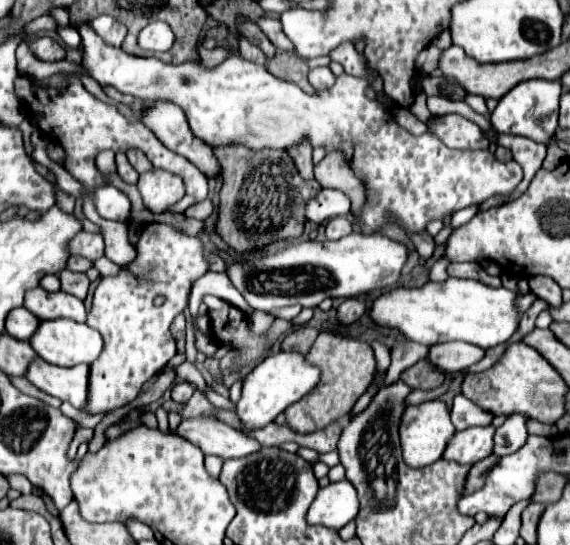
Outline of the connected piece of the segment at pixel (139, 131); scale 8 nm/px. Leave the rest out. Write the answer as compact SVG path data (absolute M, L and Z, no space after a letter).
M18 77L16 79L16 95L20 95L20 101L22 101L22 105L26 105L26 111L30 115L42 113L42 117L38 119L38 127L44 131L46 137L58 141L66 149L64 167L68 167L68 171L76 179L80 179L86 187L104 185L102 173L96 169L96 163L94 163L94 159L100 151L112 149L116 153L118 151L126 153L130 149L138 149L150 159L150 163L154 167L162 167L162 169L168 169L168 171L180 175L186 183L186 195L196 199L194 205L202 203L208 197L208 179L200 173L198 167L194 167L186 157L166 149L164 143L148 127L144 127L144 123L132 123L114 105L108 105L108 103L96 99L92 93L88 93L82 87L82 83L78 79L72 79L70 87L66 91L56 91L56 89L44 91L38 87L38 95L36 95L34 81L28 77Z

